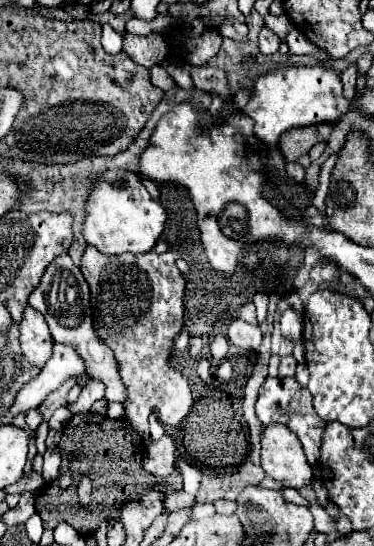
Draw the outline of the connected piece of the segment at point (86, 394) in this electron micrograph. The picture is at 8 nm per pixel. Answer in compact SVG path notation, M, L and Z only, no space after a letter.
M91 381L81 389L77 401L69 409L73 413L87 413L97 399L103 399L103 395L105 395L105 385L101 381Z

